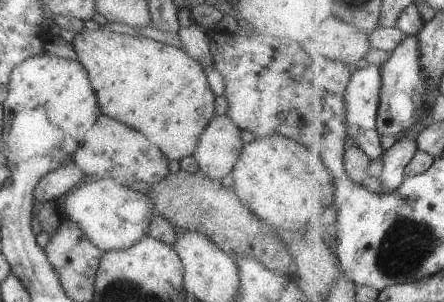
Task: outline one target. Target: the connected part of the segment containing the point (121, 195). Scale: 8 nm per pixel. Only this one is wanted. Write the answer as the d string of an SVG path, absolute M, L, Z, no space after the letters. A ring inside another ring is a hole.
M113 178L88 179L88 182L70 190L61 203L63 217L75 223L91 241L91 245L102 252L123 250L137 243L145 236L145 231L153 213L153 203L147 194L129 189Z

